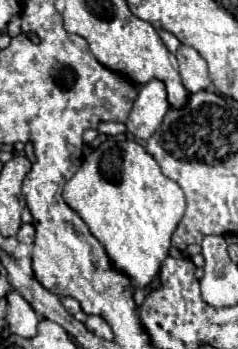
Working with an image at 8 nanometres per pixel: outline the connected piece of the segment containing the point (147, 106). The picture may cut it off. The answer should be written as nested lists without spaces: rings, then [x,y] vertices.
[[[152,80],[138,90],[138,98],[128,116],[126,128],[136,140],[148,140],[164,120],[170,104],[166,100],[166,88],[162,82]]]

